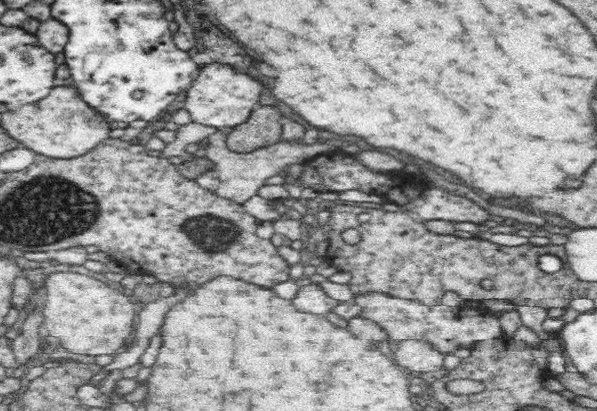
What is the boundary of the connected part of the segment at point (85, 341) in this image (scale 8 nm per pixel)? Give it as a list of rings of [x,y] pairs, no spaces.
[[[49,269],[45,287],[44,332],[58,338],[63,348],[76,354],[97,357],[114,355],[126,347],[126,338],[130,336],[135,322],[134,300],[113,284],[78,272]]]

